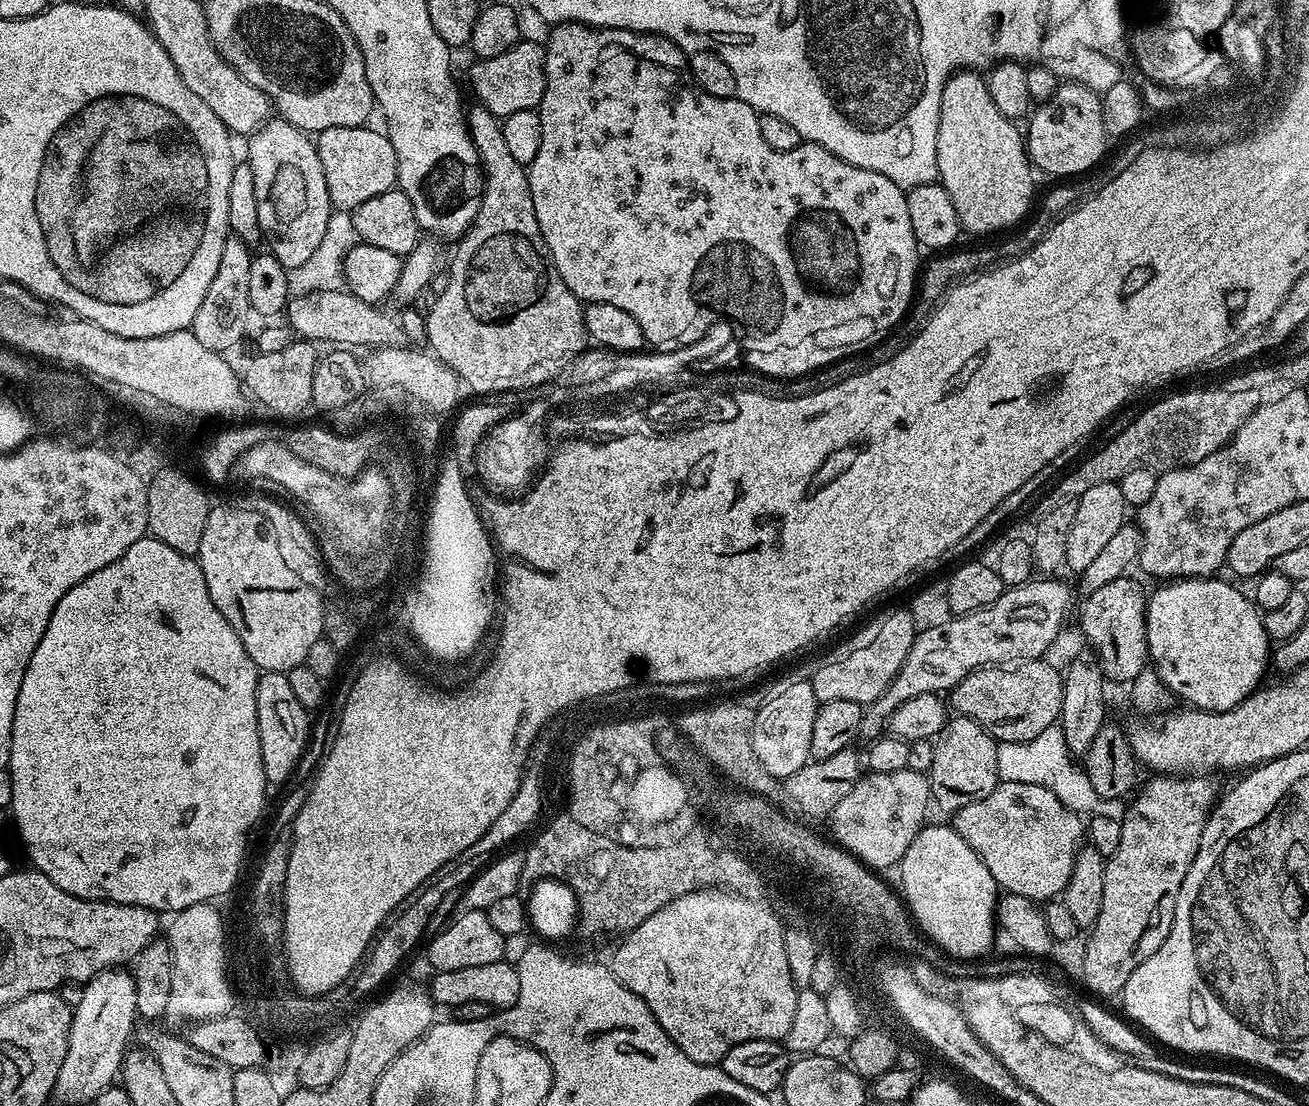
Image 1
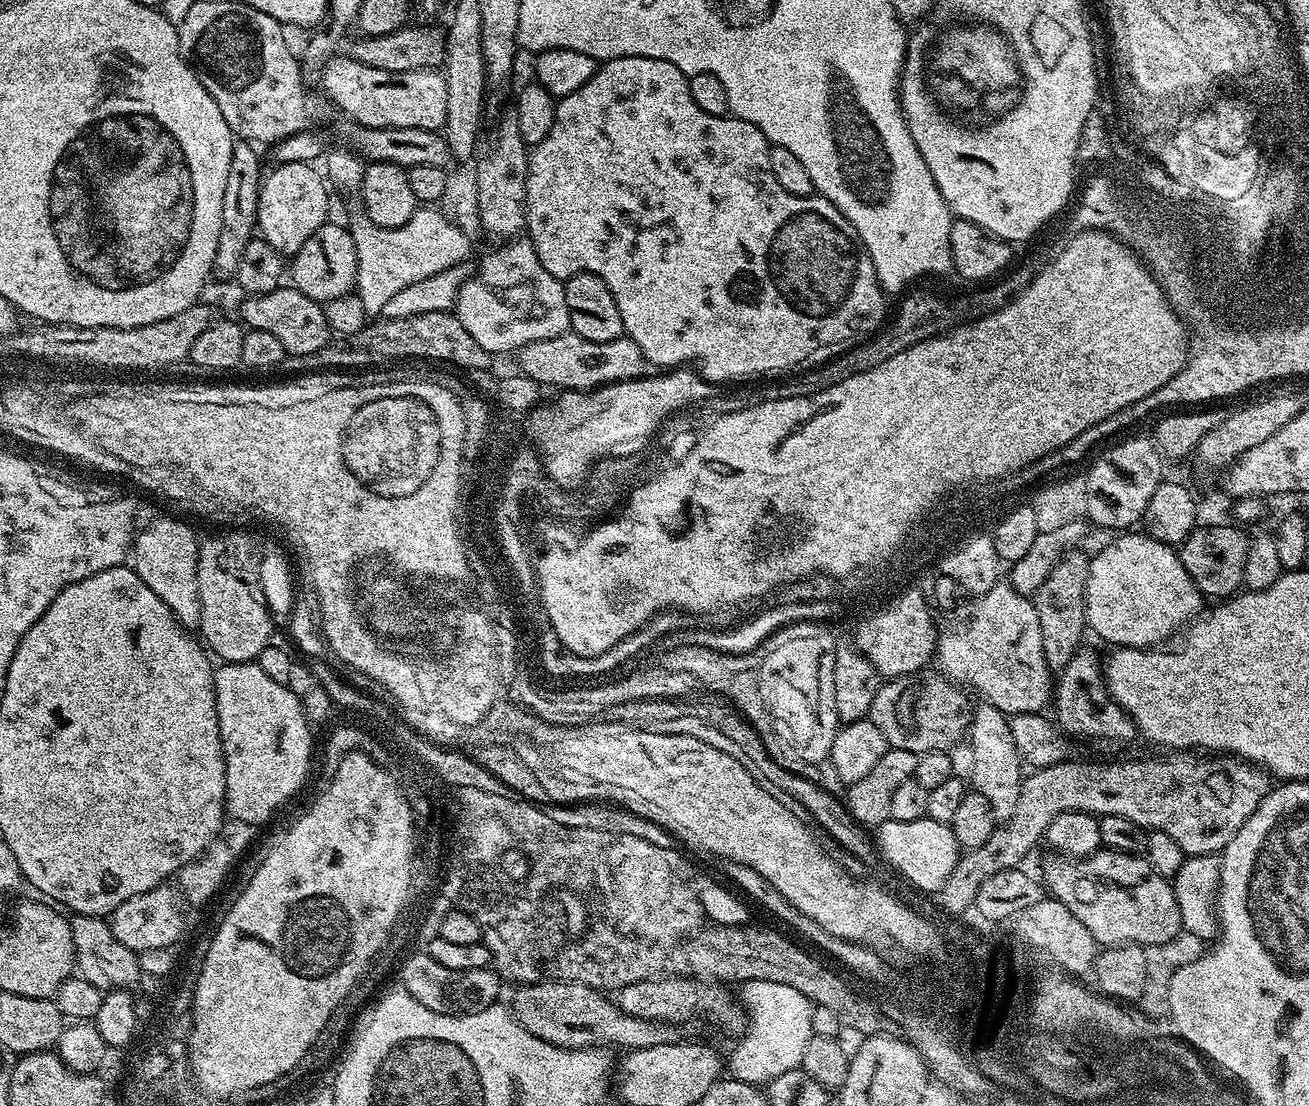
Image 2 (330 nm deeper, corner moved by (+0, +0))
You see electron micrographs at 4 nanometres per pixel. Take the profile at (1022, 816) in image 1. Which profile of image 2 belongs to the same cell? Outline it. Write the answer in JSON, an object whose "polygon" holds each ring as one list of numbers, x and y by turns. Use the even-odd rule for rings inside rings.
{"polygon":[[1097,850,1089,856,1081,856,1075,862,1059,854,1051,857,1044,864,1043,883,1047,891,1090,934,1100,946,1115,946,1117,944,1138,944,1147,946,1152,944,1162,944,1170,942,1182,931,1180,924,1180,914,1178,902,1175,900,1175,890,1165,877,1160,876,1151,868,1147,859,1143,855,1130,852,1113,852,1111,850]]}

